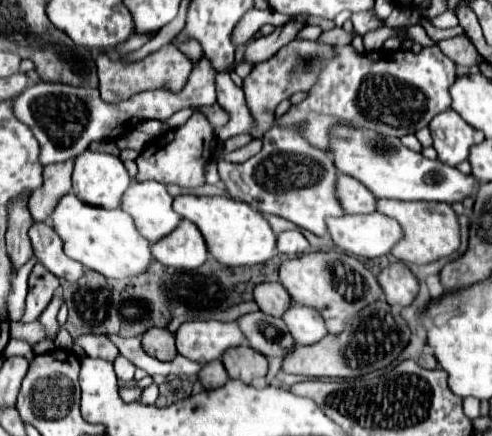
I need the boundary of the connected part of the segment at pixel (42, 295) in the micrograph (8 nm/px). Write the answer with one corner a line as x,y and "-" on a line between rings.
37,263
29,275
28,285
29,290
25,301
25,313
21,317
21,323
37,321
41,311
53,299
55,289
59,287
59,279
53,273
49,273
41,263

